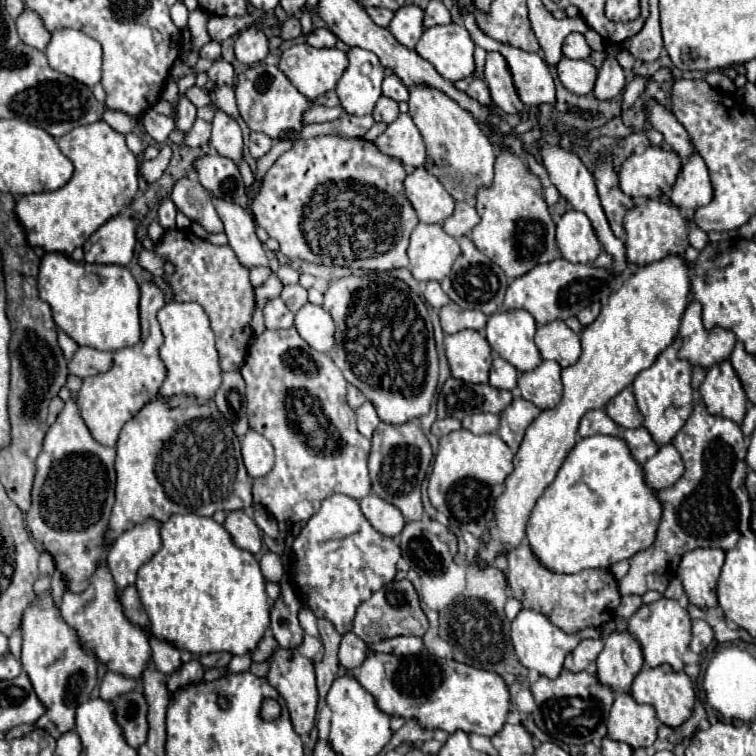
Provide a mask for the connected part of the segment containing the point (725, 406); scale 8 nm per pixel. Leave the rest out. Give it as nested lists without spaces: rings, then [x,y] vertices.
[[[722,361],[718,367],[708,369],[706,379],[700,385],[700,395],[712,415],[726,417],[736,425],[742,423],[742,417],[748,411],[746,393],[730,361]]]

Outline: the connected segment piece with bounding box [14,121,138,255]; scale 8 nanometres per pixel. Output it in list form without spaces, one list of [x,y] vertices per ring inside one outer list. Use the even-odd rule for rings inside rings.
[[[104,121],[72,129],[58,139],[58,147],[74,163],[72,179],[56,191],[18,197],[14,211],[30,247],[70,255],[76,247],[82,247],[102,223],[132,203],[138,191],[138,161],[128,149],[124,135],[116,133]]]

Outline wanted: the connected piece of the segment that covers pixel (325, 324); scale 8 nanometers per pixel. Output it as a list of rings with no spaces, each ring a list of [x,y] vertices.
[[[306,303],[296,313],[294,327],[312,349],[328,353],[334,347],[334,321],[322,307]]]

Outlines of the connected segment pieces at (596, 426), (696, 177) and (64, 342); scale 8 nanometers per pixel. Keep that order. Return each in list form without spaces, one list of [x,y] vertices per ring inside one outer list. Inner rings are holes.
[[[594,409],[594,411],[586,413],[580,421],[580,427],[578,427],[580,437],[590,437],[596,433],[612,435],[612,437],[618,435],[618,425],[606,415],[604,409]]]
[[[692,153],[682,165],[670,199],[676,207],[682,209],[698,209],[712,201],[712,183],[708,177],[708,169],[698,153]]]
[[[58,333],[58,343],[60,343],[60,349],[64,351],[64,355],[66,355],[66,359],[72,359],[74,357],[74,353],[76,353],[76,349],[78,349],[78,345],[66,335],[66,333]]]

